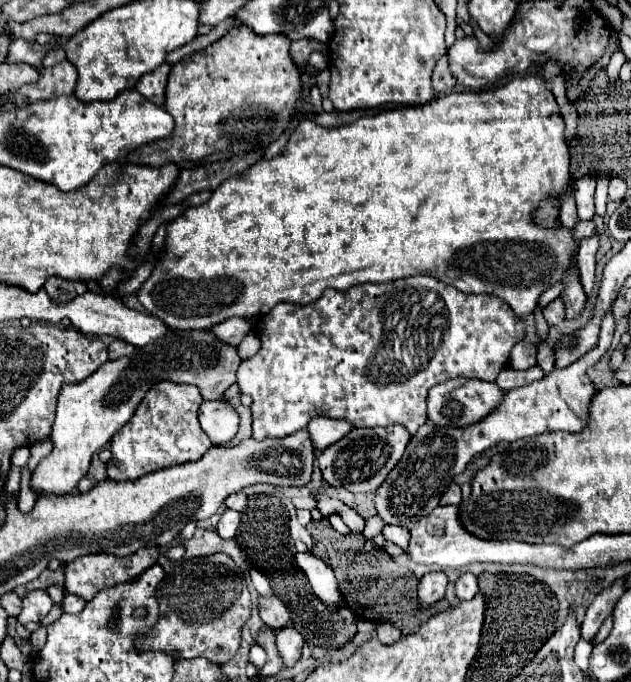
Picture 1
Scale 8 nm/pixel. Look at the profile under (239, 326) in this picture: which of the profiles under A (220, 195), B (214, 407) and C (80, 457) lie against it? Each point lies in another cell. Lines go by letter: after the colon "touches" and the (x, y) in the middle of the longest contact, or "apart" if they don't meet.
A: touches (232, 317)
B: apart
C: touches (222, 340)

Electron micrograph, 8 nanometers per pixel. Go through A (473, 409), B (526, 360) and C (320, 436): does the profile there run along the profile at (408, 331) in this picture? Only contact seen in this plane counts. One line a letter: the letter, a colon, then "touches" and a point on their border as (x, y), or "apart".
A: touches (448, 379)
B: touches (511, 350)
C: touches (330, 418)

